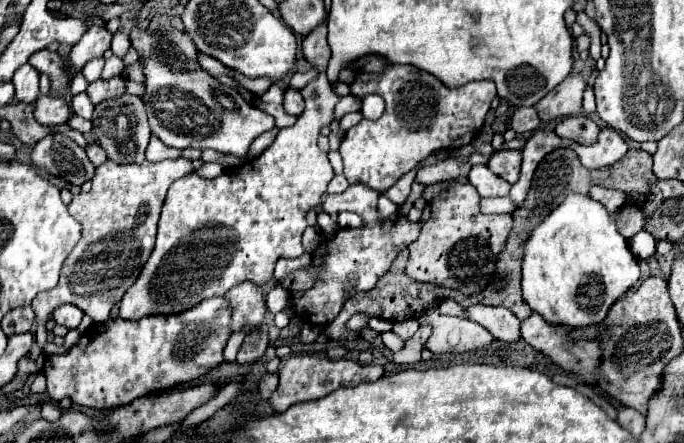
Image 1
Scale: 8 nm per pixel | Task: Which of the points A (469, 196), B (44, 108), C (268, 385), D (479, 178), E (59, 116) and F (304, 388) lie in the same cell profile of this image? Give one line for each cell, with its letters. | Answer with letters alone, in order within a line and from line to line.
A
B E
C
D
F

